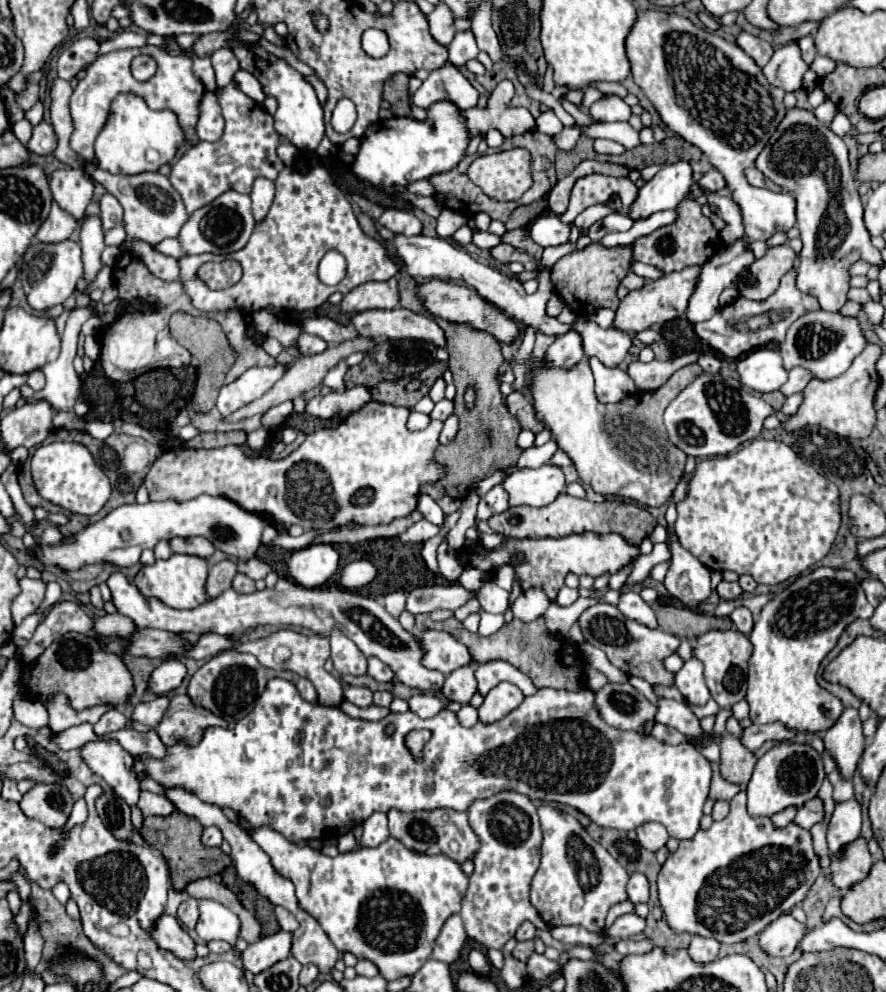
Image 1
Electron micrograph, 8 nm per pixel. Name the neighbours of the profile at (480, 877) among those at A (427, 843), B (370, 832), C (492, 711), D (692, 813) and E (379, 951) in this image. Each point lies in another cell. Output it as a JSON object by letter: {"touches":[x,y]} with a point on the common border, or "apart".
{"A":{"touches":[473,833]},"B":"apart","C":"apart","D":{"touches":[499,792]},"E":{"touches":[464,895]}}

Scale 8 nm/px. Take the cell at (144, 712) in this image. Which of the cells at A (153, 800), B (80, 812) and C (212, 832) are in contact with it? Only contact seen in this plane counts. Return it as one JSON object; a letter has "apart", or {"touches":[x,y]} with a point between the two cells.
{"A":"apart","B":"apart","C":"apart"}

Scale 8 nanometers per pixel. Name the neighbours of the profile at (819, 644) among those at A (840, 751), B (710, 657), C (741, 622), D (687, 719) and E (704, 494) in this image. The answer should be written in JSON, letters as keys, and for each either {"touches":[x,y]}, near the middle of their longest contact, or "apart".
{"A":{"touches":[835,720]},"B":{"touches":[748,665]},"C":{"touches":[753,626]},"D":"apart","E":{"touches":[802,573]}}

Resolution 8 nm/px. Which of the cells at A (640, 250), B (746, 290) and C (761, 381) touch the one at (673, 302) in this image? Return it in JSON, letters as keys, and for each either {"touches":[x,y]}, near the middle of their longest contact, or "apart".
{"A":{"touches":[683,268]},"B":"apart","C":"apart"}

